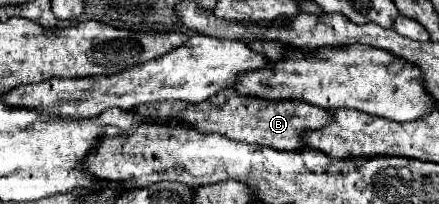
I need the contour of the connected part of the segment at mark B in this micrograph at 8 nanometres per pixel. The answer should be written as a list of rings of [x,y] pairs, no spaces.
[[[225,89],[215,97],[209,97],[201,103],[183,103],[183,101],[163,101],[155,105],[139,105],[133,113],[143,113],[143,117],[183,117],[183,121],[191,121],[191,129],[199,133],[219,133],[231,137],[235,141],[257,143],[263,147],[271,147],[277,151],[299,153],[305,143],[301,139],[305,129],[325,127],[331,117],[325,109],[315,105],[307,105],[303,101],[263,101],[255,97],[245,97],[235,93],[235,89]]]

